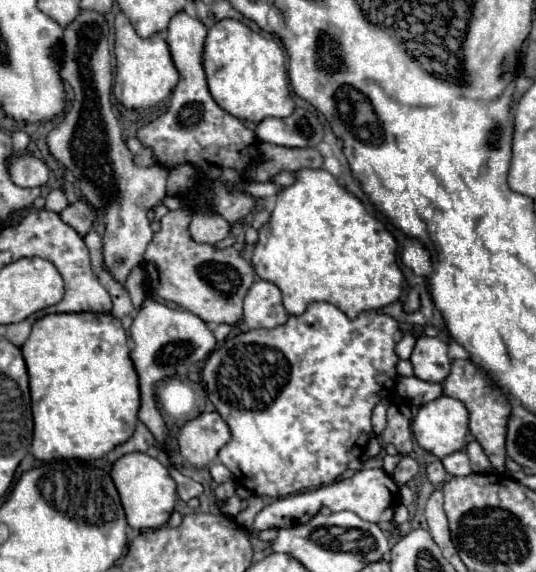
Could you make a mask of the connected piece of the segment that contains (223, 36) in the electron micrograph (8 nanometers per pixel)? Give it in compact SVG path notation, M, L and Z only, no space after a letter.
M220 20L208 30L204 42L204 70L210 94L222 110L240 120L258 124L264 118L286 118L294 112L284 62L284 52L274 40L252 32L238 20Z

